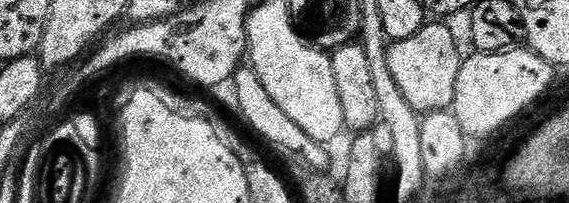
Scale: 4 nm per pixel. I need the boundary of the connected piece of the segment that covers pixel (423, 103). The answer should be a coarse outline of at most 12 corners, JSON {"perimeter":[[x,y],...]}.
{"perimeter":[[443,21],[387,48],[420,113],[454,104],[464,56]]}

